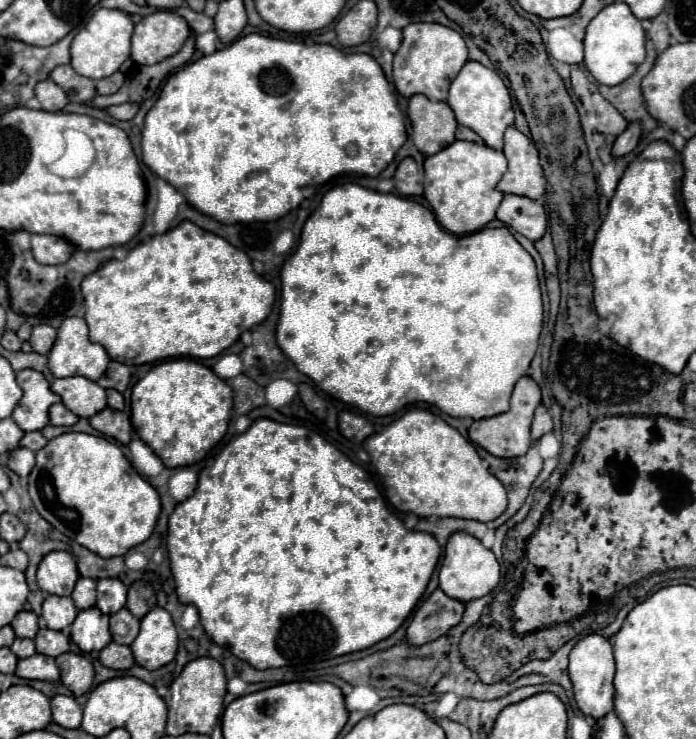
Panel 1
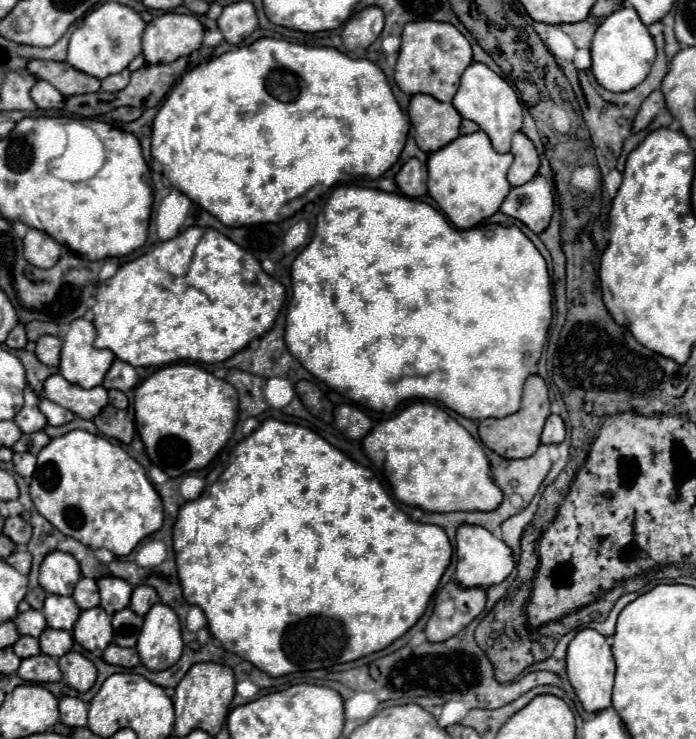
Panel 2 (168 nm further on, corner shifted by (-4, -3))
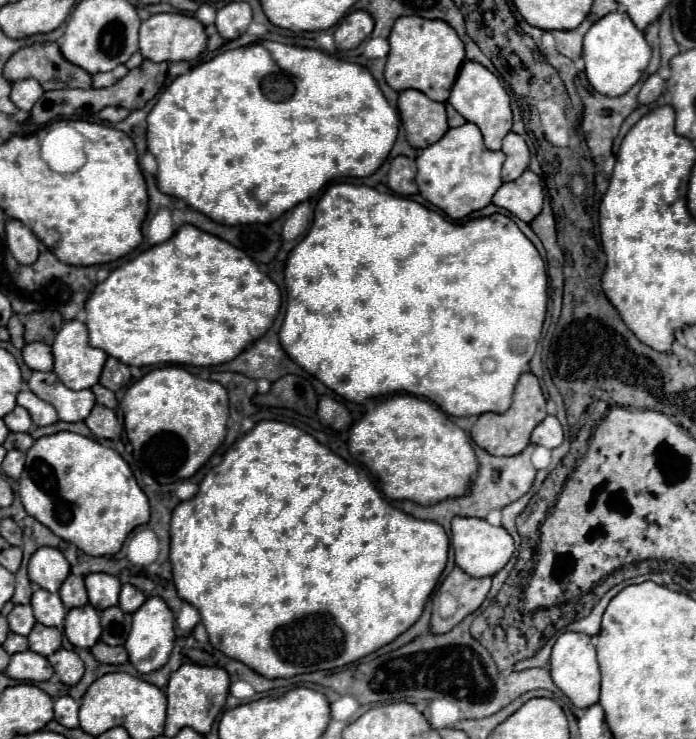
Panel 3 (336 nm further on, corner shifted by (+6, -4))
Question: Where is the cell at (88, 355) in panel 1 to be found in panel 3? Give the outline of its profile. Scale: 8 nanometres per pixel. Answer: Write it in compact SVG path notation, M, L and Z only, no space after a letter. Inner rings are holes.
M70 320L64 322L62 330L56 334L54 344L52 344L52 354L54 354L54 374L62 380L64 386L68 386L70 390L84 390L84 388L92 388L102 372L102 366L106 362L106 352L102 352L100 348L92 348L88 344L88 330L86 324L78 322L78 320Z

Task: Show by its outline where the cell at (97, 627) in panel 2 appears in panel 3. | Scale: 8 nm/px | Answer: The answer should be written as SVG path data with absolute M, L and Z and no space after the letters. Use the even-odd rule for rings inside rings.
M90 604L72 608L64 622L64 634L76 648L92 648L100 640L100 614Z

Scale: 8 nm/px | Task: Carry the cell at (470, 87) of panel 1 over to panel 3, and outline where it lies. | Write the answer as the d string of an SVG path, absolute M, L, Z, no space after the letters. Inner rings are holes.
M466 60L460 68L460 74L456 78L456 84L452 86L448 104L456 108L468 122L476 124L484 136L484 144L488 150L500 150L502 148L502 138L510 132L512 128L512 106L510 106L510 96L504 90L502 82L486 70L478 62Z

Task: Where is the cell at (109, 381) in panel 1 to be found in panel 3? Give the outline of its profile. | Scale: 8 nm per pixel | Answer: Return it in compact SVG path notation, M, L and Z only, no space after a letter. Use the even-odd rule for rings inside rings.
M108 358L100 376L100 384L112 392L130 384L130 368L116 358Z

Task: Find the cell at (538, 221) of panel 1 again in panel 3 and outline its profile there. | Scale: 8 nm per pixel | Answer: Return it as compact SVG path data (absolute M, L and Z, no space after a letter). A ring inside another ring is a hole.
M526 170L518 180L502 184L492 198L494 206L512 212L526 224L530 224L540 214L543 202L542 180L530 170Z

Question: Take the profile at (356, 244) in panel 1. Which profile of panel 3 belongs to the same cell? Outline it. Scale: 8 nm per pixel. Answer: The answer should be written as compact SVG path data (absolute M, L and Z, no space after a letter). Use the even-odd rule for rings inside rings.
M346 182L330 184L326 188L316 206L310 232L304 236L302 242L298 242L298 246L290 252L286 260L284 278L288 304L284 324L280 328L280 344L300 368L316 376L324 386L328 386L348 402L364 404L364 400L368 398L406 392L436 402L436 406L450 416L480 416L484 412L502 414L510 408L514 386L520 374L528 370L528 362L538 346L548 304L548 276L544 260L540 258L534 244L508 216L492 214L468 222L448 222L438 212L428 210L414 200L398 198L394 194L380 194L374 188Z

